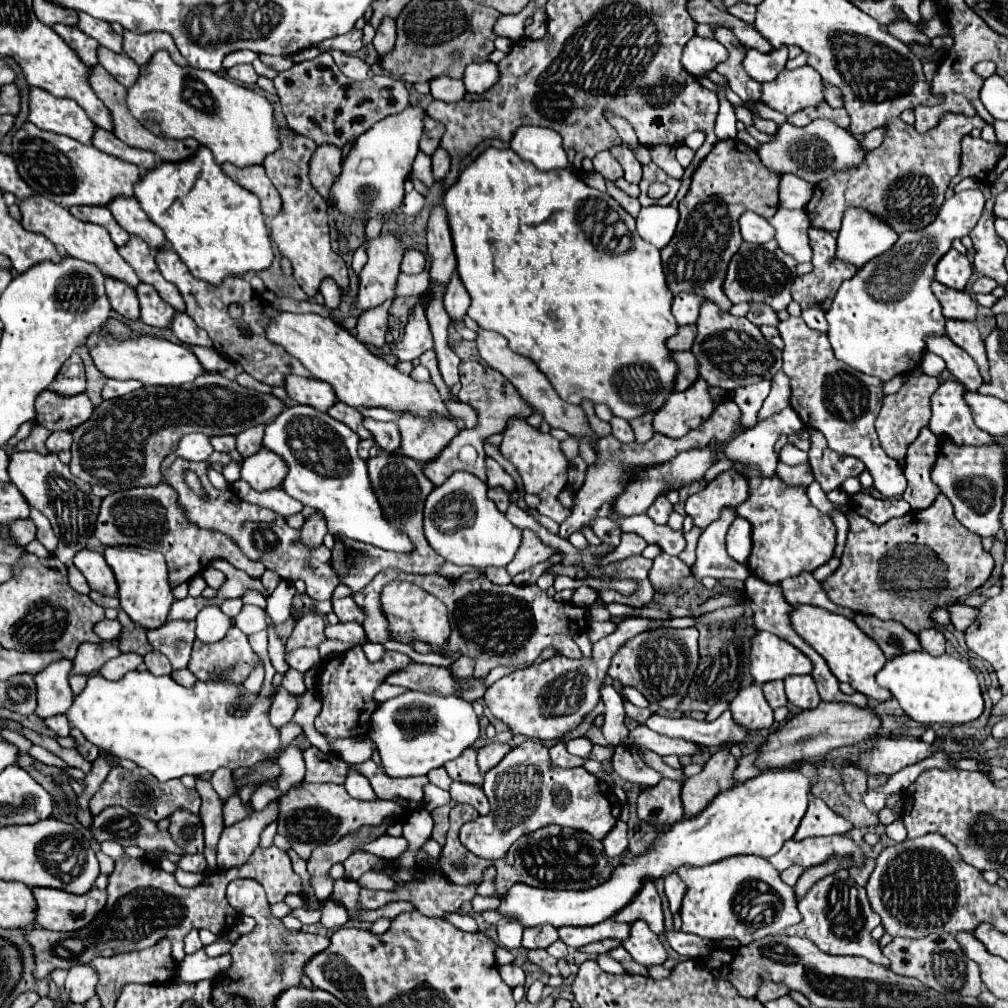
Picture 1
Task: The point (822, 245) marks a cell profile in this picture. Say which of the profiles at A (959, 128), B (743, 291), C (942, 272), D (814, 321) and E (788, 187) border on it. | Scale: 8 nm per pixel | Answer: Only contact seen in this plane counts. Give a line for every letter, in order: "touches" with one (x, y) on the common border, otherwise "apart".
A: touches (823, 229)
B: touches (790, 288)
C: apart
D: touches (814, 305)
E: apart

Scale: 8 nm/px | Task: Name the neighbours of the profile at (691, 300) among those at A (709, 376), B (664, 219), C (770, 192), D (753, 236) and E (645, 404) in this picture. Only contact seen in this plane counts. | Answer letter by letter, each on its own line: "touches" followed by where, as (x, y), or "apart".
A: touches (698, 311)
B: apart
C: touches (689, 291)
D: apart
E: touches (671, 311)

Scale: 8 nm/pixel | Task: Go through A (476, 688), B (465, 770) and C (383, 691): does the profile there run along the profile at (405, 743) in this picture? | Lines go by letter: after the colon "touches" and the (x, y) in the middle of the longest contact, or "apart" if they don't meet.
A: touches (465, 700)
B: touches (458, 756)
C: touches (393, 697)

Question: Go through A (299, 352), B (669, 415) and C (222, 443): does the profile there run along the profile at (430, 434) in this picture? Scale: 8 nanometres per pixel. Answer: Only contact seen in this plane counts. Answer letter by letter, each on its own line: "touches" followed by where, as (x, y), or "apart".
A: touches (432, 420)
B: apart
C: apart

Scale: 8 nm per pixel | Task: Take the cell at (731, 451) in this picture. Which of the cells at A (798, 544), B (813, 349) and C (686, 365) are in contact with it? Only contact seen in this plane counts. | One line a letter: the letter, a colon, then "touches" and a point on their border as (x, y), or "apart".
A: touches (758, 470)
B: touches (797, 414)
C: apart

